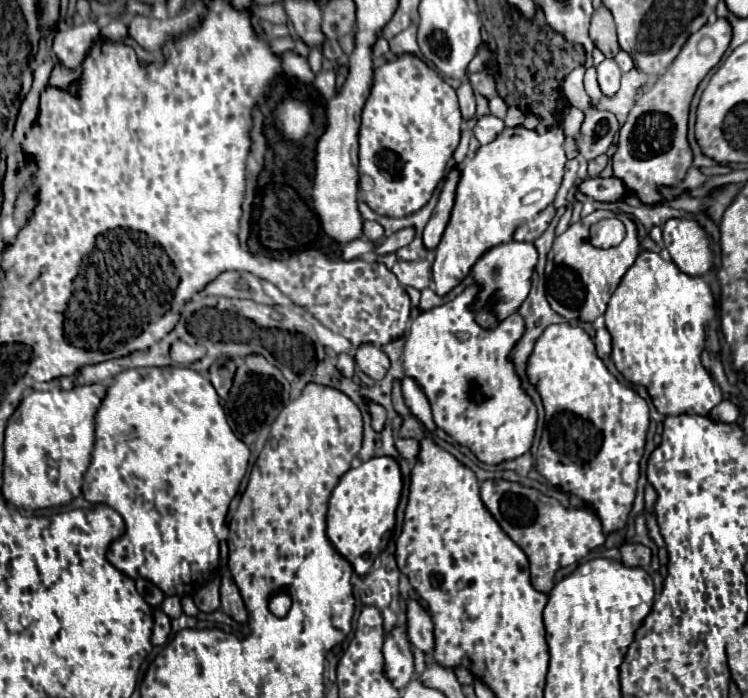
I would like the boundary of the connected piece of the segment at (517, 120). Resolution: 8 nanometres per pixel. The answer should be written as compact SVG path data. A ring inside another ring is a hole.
M510 107L506 117L504 117L504 125L506 127L518 127L522 123L524 123L524 113L520 109L516 109L516 107Z

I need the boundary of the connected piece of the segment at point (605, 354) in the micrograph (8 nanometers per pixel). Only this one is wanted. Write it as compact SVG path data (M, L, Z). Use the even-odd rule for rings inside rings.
M602 327L602 329L596 331L594 343L596 343L596 353L598 353L598 357L600 357L600 359L608 359L608 357L610 357L612 343L610 343L610 333L608 333L606 327Z

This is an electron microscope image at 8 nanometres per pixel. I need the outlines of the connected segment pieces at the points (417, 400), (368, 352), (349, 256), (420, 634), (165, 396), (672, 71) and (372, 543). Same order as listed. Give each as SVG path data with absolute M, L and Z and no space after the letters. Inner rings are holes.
M410 377L402 379L402 393L404 393L404 401L408 405L408 409L414 413L414 417L418 417L422 421L422 425L430 431L436 433L436 425L432 421L432 413L430 413L430 405L428 399L424 397L422 389L416 385L416 381L412 381Z
M360 345L356 351L356 363L368 377L376 381L384 379L384 375L390 369L388 355L376 345Z
M356 239L356 241L352 241L350 245L344 247L344 251L342 251L342 259L344 259L344 261L358 259L358 257L362 257L364 253L370 253L372 249L374 249L372 243L364 243L362 239Z
M408 599L406 603L406 625L412 645L418 647L424 655L434 653L434 623L414 599Z
M146 367L146 369L128 369L124 373L120 373L120 377L114 377L108 393L96 413L96 445L94 445L94 453L92 453L92 463L84 475L84 485L82 485L82 495L86 501L90 503L104 503L112 509L116 509L124 523L126 523L126 533L116 539L110 549L108 549L108 561L122 571L124 575L132 577L132 579L148 579L152 581L158 589L164 591L164 595L194 595L202 585L206 585L214 573L218 571L220 563L220 542L227 537L226 513L228 513L228 505L232 501L232 497L238 493L240 481L246 475L248 469L248 459L250 459L250 449L244 441L240 441L224 415L224 409L218 403L218 393L212 387L212 383L202 377L198 371L188 369L188 367Z
M716 19L716 23L704 25L700 31L696 31L686 41L684 49L678 53L676 61L672 61L668 71L634 103L626 123L622 125L618 147L612 157L614 177L618 177L626 189L644 205L660 205L660 187L676 187L684 181L688 169L692 167L694 155L688 143L690 103L700 81L722 59L730 39L732 31L724 19ZM704 37L714 41L710 51L702 51L698 45Z
M374 457L362 463L358 469L350 469L332 491L326 533L334 549L352 565L354 573L360 577L364 577L372 565L364 555L378 555L392 537L400 491L400 467L392 457Z

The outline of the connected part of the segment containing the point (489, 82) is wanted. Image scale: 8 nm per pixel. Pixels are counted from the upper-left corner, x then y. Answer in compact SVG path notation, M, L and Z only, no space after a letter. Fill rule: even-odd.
M486 72L467 73L467 79L475 86L475 91L487 99L496 95L496 83L494 78Z

